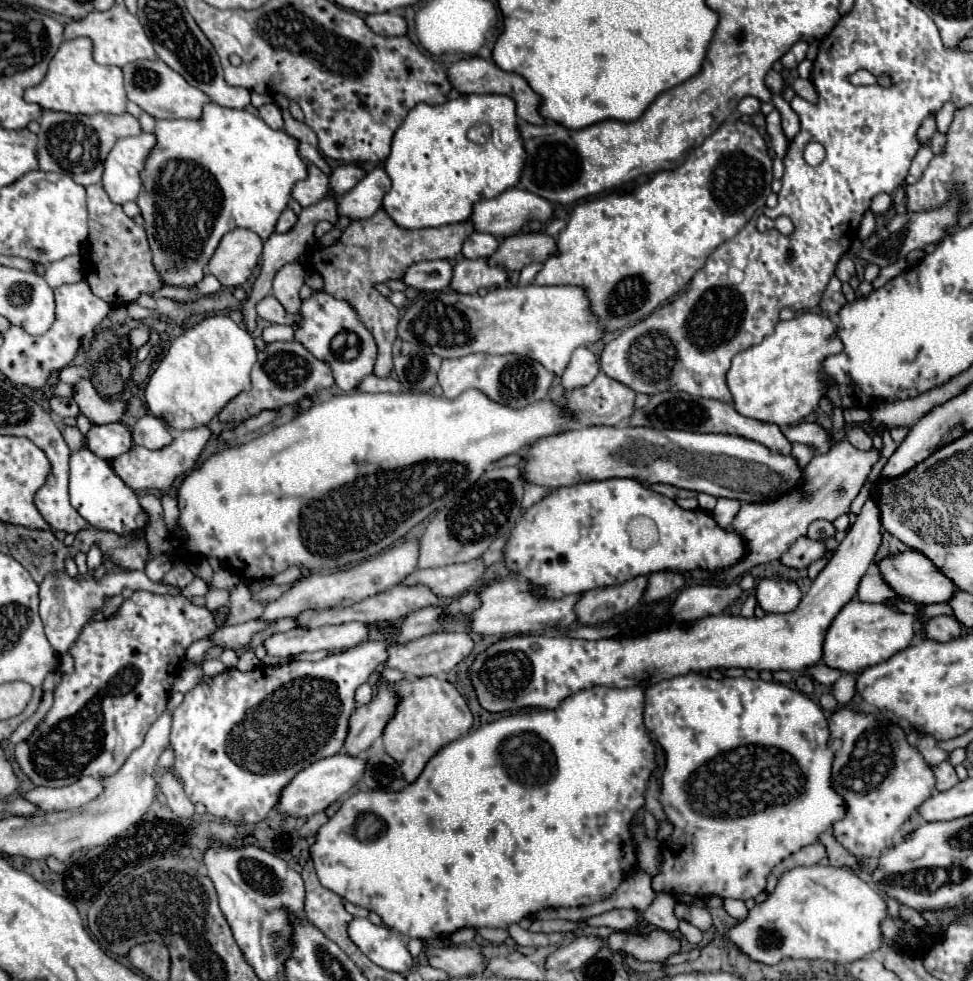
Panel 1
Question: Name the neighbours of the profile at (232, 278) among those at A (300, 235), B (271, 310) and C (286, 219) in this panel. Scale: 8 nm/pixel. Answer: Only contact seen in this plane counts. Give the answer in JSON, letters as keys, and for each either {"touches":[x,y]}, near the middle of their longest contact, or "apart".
{"A":{"touches":[259,261]},"B":"apart","C":"apart"}

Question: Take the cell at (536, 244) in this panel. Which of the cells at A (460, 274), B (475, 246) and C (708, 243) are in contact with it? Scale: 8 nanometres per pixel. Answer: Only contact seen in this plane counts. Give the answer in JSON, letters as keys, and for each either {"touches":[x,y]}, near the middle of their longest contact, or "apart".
{"A":{"touches":[499,266]},"B":{"touches":[496,249]},"C":{"touches":[554,253]}}

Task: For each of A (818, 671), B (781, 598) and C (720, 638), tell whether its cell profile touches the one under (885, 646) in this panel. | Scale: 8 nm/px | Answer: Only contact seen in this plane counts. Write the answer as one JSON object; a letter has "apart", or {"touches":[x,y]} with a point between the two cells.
{"A":{"touches":[832,667]},"B":"apart","C":{"touches":[829,626]}}

